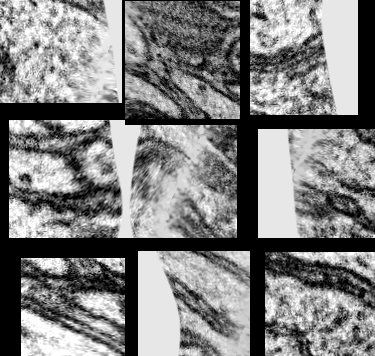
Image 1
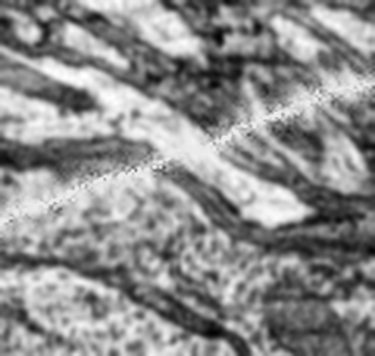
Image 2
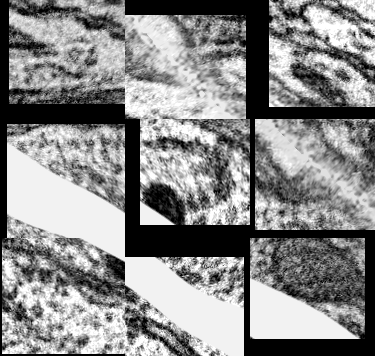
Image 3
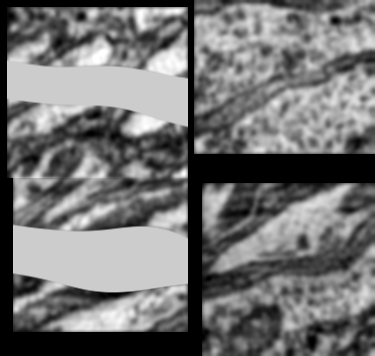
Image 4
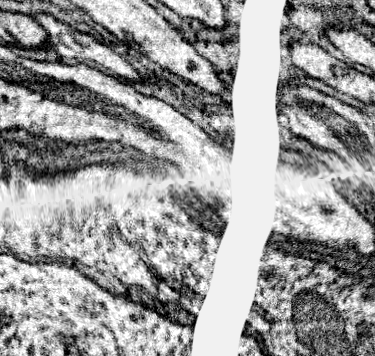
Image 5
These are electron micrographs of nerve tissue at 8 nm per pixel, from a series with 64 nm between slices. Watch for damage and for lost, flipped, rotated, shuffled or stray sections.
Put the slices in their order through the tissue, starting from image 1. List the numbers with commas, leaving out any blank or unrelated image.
1, 4, 5, 2, 3

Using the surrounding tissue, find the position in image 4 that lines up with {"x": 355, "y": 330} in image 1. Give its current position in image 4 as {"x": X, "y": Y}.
{"x": 260, "y": 315}

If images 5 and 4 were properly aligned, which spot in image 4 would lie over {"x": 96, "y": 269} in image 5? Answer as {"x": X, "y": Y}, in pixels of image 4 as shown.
{"x": 252, "y": 89}

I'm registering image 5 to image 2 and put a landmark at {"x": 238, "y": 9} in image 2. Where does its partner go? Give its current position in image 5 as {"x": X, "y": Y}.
{"x": 214, "y": 22}

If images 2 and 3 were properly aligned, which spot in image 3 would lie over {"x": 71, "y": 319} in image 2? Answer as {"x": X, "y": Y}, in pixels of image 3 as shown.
{"x": 75, "y": 323}

